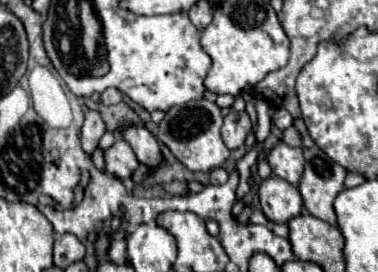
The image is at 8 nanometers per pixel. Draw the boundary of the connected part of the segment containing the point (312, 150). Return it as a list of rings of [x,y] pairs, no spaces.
[[[302,130],[302,150],[306,164],[298,190],[302,194],[304,208],[312,216],[334,226],[336,212],[332,202],[338,196],[338,192],[344,190],[344,178],[348,172],[342,166],[338,166],[338,162],[328,158],[304,130]]]

